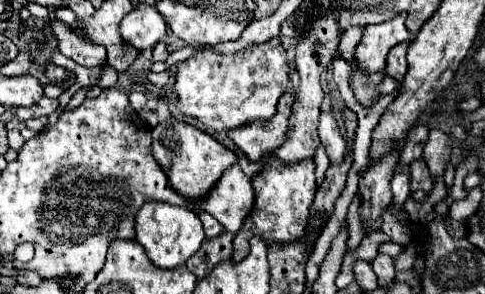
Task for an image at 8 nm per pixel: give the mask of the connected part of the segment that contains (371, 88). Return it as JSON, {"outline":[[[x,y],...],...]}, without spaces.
{"outline":[[[357,67],[351,69],[351,89],[355,99],[363,105],[363,107],[373,107],[373,103],[379,99],[379,91],[377,85],[383,81],[385,71],[373,73],[373,75],[365,75],[363,71],[357,71]]]}

